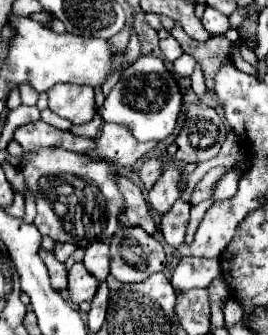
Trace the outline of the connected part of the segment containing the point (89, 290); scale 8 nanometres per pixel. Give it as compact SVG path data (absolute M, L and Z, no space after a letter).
M76 262L70 270L68 270L68 294L70 294L70 302L72 304L80 304L84 300L92 300L98 288L98 280L86 270L86 266L82 262Z

